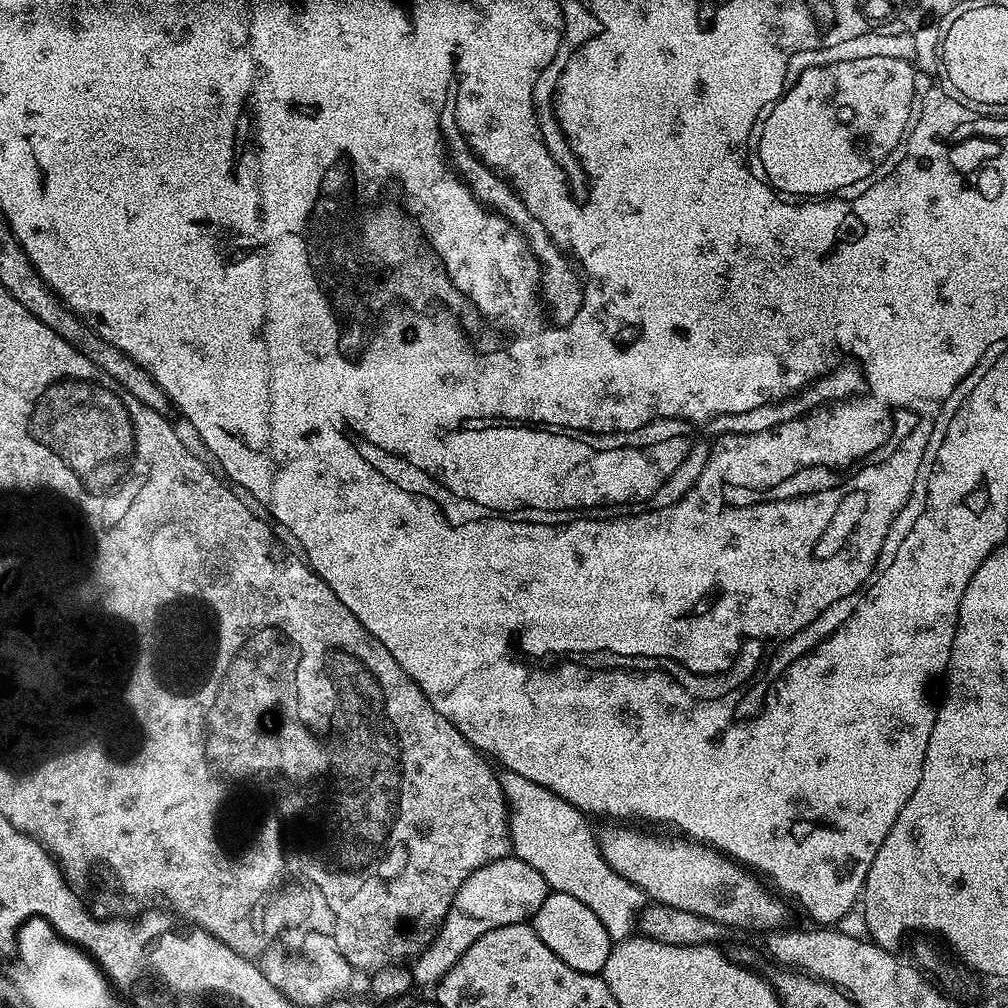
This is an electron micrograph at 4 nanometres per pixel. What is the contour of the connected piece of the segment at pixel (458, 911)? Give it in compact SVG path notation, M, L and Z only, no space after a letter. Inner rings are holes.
M513 856L496 859L480 867L462 884L447 912L439 934L427 950L421 952L411 967L413 983L417 986L439 985L458 958L482 935L500 926L523 924L531 921L549 894L548 883L532 866Z

